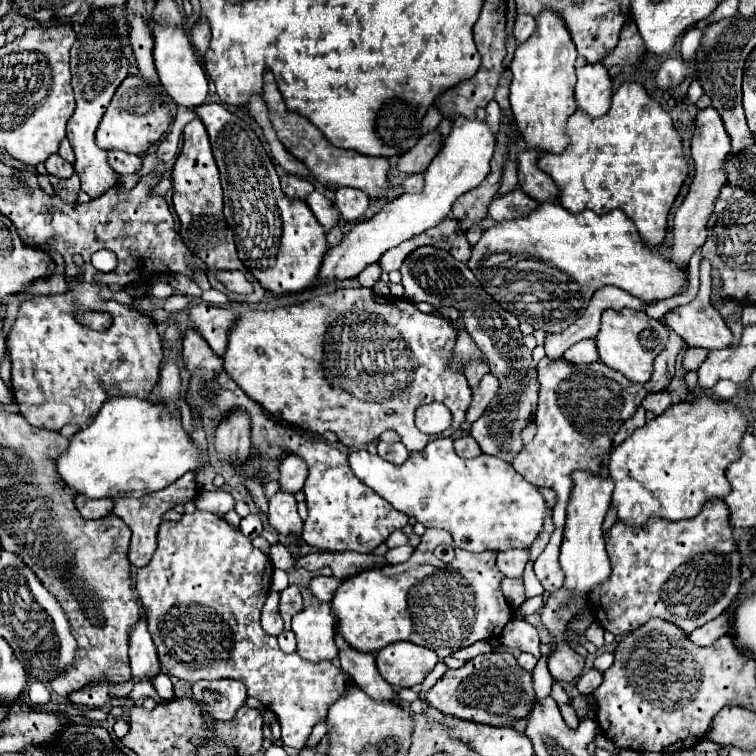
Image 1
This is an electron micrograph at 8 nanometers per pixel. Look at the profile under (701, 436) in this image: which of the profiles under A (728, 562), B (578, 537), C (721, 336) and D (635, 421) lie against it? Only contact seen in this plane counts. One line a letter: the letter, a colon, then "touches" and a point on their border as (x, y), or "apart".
A: touches (666, 518)
B: touches (613, 489)
C: apart
D: touches (638, 427)

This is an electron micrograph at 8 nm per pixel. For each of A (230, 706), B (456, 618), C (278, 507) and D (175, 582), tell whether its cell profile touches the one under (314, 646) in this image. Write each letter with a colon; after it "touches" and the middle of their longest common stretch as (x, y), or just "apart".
A: apart
B: touches (333, 616)
C: apart
D: touches (311, 661)

